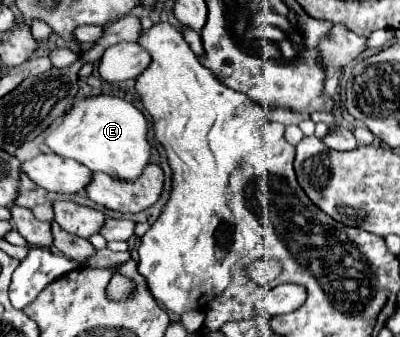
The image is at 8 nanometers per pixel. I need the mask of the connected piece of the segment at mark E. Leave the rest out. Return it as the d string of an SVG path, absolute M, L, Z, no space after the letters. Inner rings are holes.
M88 96L88 98L78 100L64 114L62 122L48 132L46 144L56 154L60 154L64 158L74 158L74 160L82 162L84 166L88 166L92 172L104 172L104 174L120 178L120 180L136 180L142 174L142 170L146 168L146 164L150 164L150 160L152 160L152 144L148 142L146 116L132 102L126 102L124 98L116 98L116 96Z

